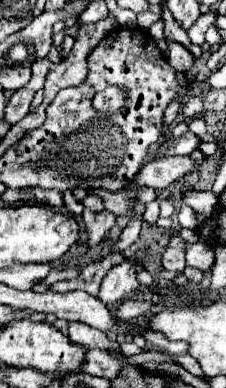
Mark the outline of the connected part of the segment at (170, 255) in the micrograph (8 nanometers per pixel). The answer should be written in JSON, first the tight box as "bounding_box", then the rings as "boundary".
{"bounding_box":[162,236,186,272],"boundary":[[[172,236],[164,254],[162,254],[162,266],[164,270],[170,272],[182,272],[186,266],[186,258],[184,258],[184,250],[186,250],[186,242],[180,236]]]}

